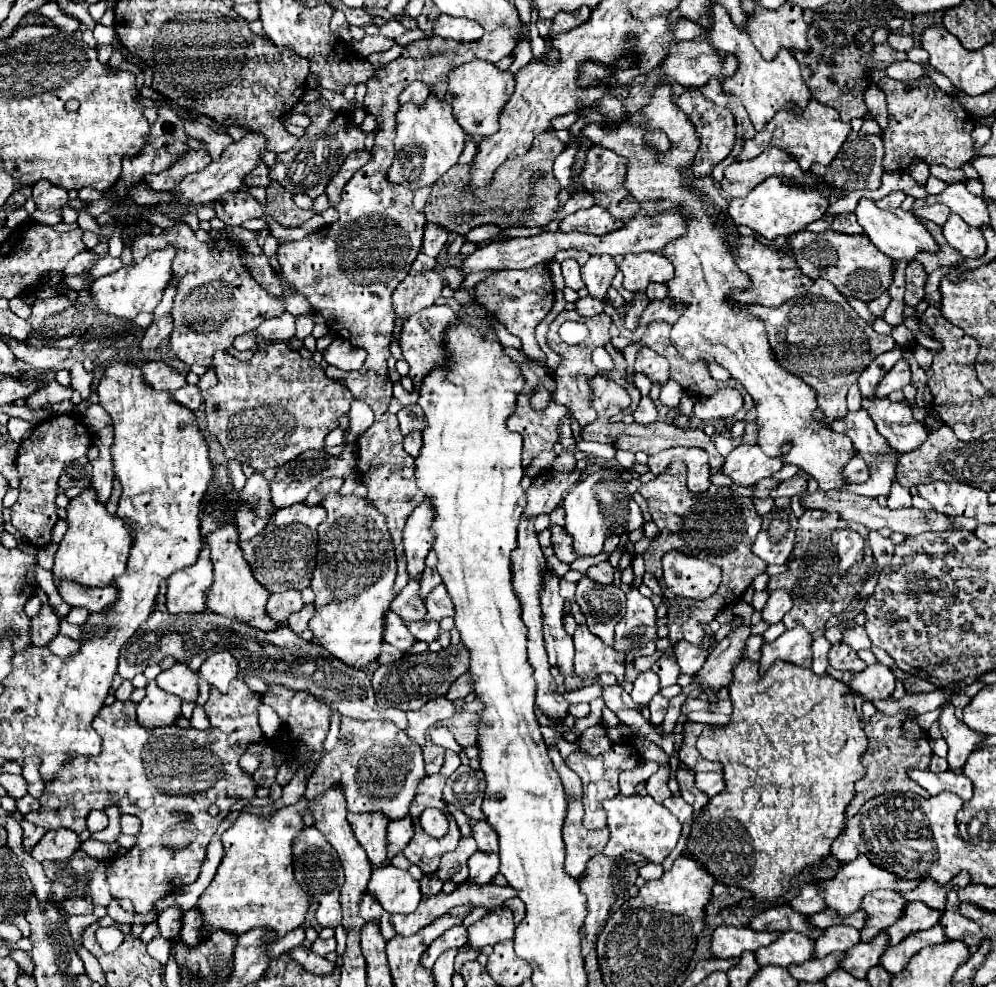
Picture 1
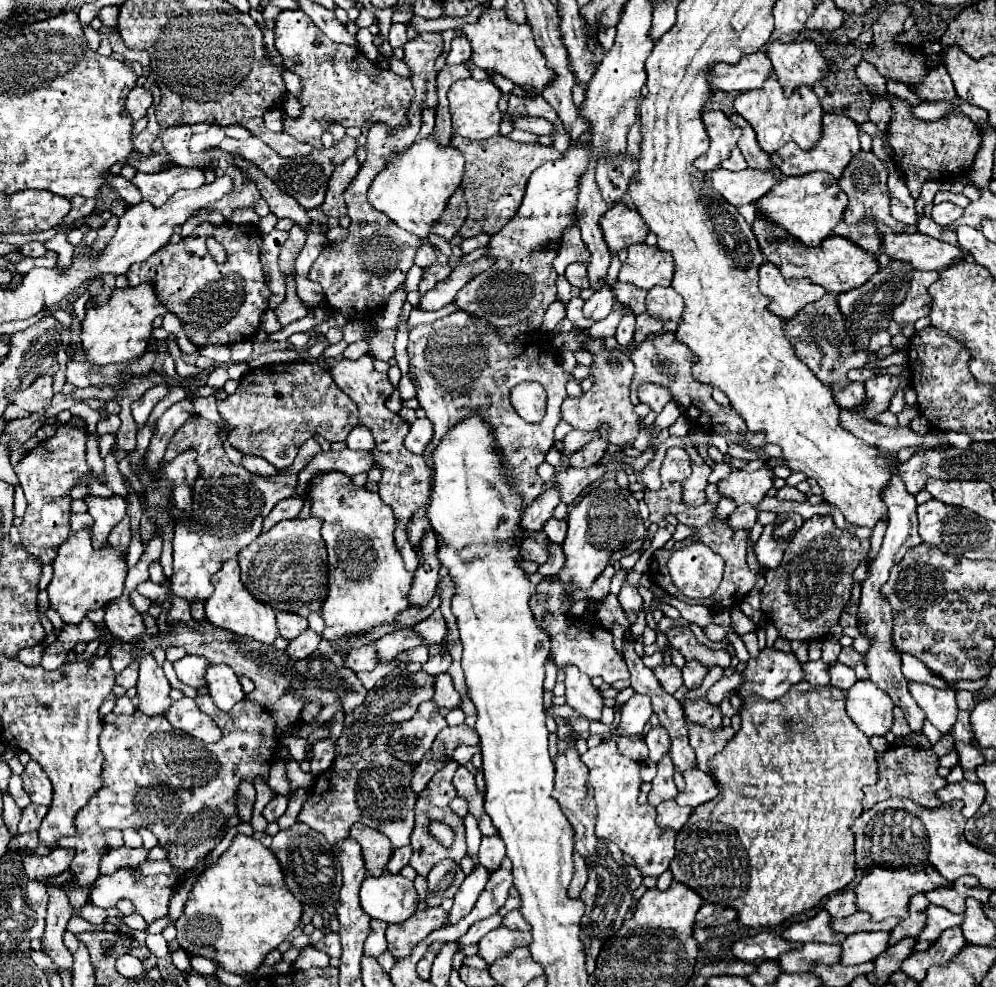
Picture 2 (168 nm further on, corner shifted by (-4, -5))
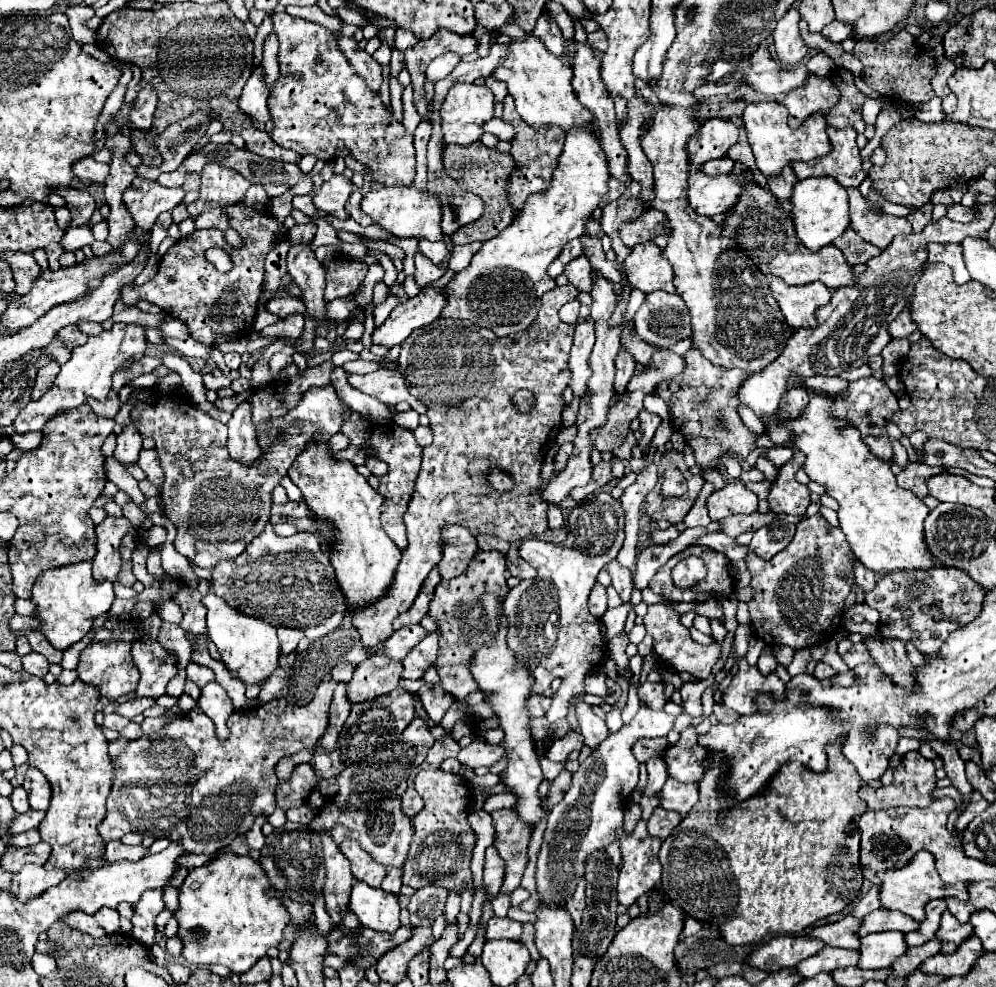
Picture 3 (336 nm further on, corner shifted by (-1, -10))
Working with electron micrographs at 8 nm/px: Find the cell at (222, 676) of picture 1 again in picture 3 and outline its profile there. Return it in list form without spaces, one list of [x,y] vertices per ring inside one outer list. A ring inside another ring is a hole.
[[[210,682],[200,690],[198,706],[216,726],[224,726],[230,714],[234,712],[228,692],[218,682]]]

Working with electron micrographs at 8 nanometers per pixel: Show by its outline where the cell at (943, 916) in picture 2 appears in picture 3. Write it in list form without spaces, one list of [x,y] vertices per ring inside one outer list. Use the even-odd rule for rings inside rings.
[[[948,910],[942,914],[942,924],[940,930],[936,932],[936,938],[942,942],[942,952],[950,954],[954,950],[958,950],[958,946],[972,936],[972,924],[962,924],[958,922]]]

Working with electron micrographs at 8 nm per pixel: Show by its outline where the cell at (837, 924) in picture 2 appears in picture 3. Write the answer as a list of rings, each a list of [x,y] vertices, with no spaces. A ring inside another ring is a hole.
[[[884,908],[870,912],[864,920],[862,920],[862,928],[858,932],[858,936],[866,936],[866,934],[874,934],[874,932],[886,932],[886,930],[900,930],[900,932],[912,932],[918,930],[918,922],[910,920],[910,916],[902,914],[902,912],[886,912]]]

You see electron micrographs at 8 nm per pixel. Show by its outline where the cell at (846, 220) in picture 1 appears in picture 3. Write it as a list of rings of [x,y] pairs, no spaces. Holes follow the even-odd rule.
[[[852,228],[846,230],[844,236],[840,236],[836,242],[834,242],[836,248],[842,250],[842,254],[846,256],[846,260],[854,266],[854,264],[866,264],[870,258],[878,256],[882,250],[872,246],[870,242],[862,240]]]

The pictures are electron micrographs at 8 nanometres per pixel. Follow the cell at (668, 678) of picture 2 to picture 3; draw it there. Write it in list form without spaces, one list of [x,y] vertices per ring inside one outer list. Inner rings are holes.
[[[644,682],[640,688],[638,688],[638,698],[650,706],[650,710],[662,710],[664,704],[666,704],[666,698],[664,698],[664,684],[660,682]]]

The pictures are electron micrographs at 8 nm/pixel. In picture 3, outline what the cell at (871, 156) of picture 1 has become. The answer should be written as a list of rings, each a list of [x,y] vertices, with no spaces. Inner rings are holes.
[[[848,188],[848,196],[850,196],[850,220],[852,220],[850,226],[866,242],[884,250],[894,236],[912,234],[912,226],[906,218],[872,212],[862,194],[858,192],[858,188]]]

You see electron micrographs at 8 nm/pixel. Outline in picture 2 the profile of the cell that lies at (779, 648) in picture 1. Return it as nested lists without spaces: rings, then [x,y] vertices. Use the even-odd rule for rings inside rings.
[[[765,647],[757,659],[747,661],[745,685],[739,689],[741,697],[751,693],[775,701],[787,693],[787,689],[803,681],[805,673],[795,653],[777,651],[775,647]]]

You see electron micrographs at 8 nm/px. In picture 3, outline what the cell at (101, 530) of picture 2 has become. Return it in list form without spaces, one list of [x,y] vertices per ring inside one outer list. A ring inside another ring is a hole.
[[[108,516],[102,524],[96,526],[98,552],[92,560],[92,574],[94,574],[94,582],[98,582],[98,584],[100,582],[112,582],[116,598],[136,600],[138,592],[134,592],[134,588],[122,586],[118,580],[118,572],[122,568],[120,540],[128,532],[136,532],[136,528],[126,518]]]

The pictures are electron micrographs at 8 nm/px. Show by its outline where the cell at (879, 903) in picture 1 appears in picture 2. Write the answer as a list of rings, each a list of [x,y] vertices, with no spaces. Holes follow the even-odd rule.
[[[913,895],[909,901],[909,915],[899,921],[899,925],[889,933],[889,947],[901,941],[903,937],[917,937],[919,931],[925,927],[925,907],[929,901],[925,895]]]

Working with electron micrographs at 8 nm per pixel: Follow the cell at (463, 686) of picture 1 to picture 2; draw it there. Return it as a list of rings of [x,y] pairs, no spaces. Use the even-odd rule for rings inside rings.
[[[439,673],[435,677],[435,695],[433,695],[433,701],[441,709],[455,709],[457,707],[459,691],[453,687],[449,673]]]

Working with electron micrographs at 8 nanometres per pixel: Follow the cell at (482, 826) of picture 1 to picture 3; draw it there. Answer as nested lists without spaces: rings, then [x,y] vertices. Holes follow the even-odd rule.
[[[490,846],[486,850],[486,864],[484,864],[484,886],[490,898],[496,898],[502,888],[504,880],[504,860],[498,856],[498,850]]]

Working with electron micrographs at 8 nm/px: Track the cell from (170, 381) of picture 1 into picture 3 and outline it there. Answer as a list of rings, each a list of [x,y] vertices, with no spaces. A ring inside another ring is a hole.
[[[134,424],[126,426],[122,430],[122,434],[116,440],[116,450],[114,450],[114,458],[122,464],[122,466],[130,466],[138,462],[138,454],[142,450],[142,436],[136,432],[136,428],[132,428]]]

